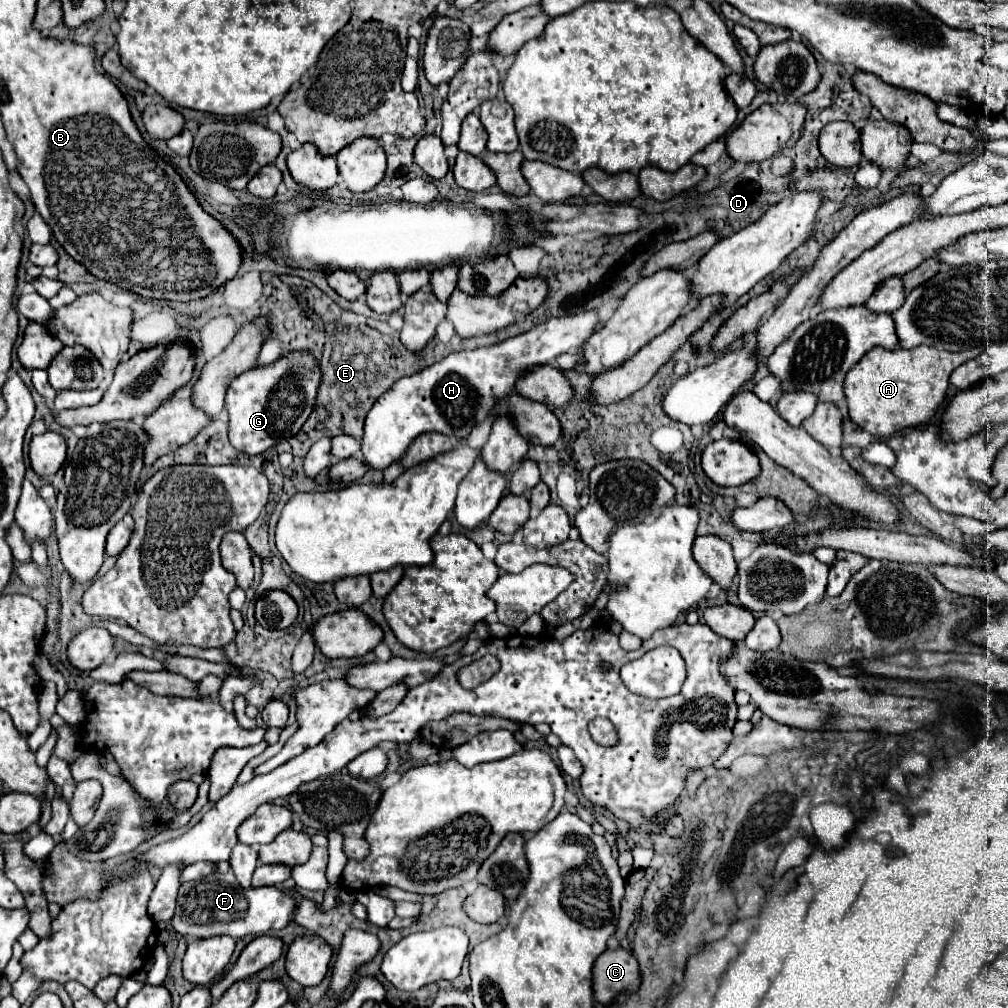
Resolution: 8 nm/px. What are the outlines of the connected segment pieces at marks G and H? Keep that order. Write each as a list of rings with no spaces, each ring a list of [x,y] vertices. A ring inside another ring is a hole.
[[[289,351],[271,365],[241,373],[227,389],[229,441],[235,449],[257,455],[293,437],[309,419],[321,385],[321,367],[311,351]]]
[[[597,309],[575,313],[575,315],[563,315],[553,317],[543,325],[533,327],[527,333],[521,333],[517,337],[511,337],[499,345],[475,349],[475,351],[459,351],[451,353],[443,361],[423,369],[421,373],[415,373],[411,377],[403,377],[393,385],[389,391],[385,391],[373,405],[373,409],[367,413],[365,427],[363,427],[363,439],[361,439],[361,453],[363,463],[373,471],[385,471],[391,463],[399,461],[399,457],[407,451],[407,447],[413,443],[415,437],[427,431],[437,431],[449,437],[463,439],[469,435],[469,431],[479,425],[481,421],[489,419],[489,411],[495,405],[497,399],[509,395],[513,391],[513,383],[521,373],[525,373],[529,367],[553,363],[561,353],[573,353],[585,345],[585,341],[597,331],[599,315]]]

